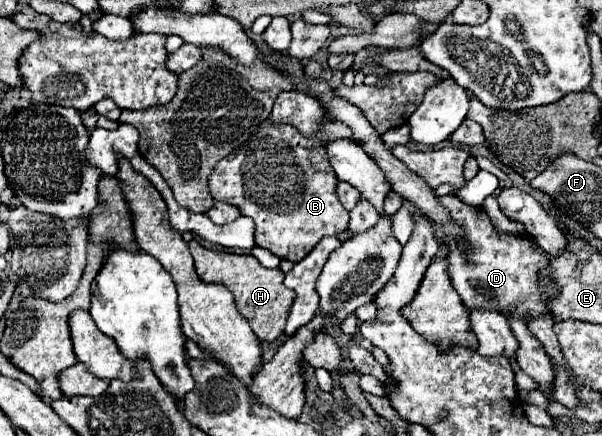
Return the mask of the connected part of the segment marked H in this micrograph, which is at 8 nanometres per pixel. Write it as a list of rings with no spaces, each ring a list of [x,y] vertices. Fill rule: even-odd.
[[[192,240],[188,248],[192,252],[198,276],[206,282],[224,284],[234,294],[238,312],[250,322],[254,334],[260,340],[274,342],[282,336],[288,310],[294,302],[294,290],[284,286],[284,272],[280,268],[274,268],[274,270],[264,268],[252,254],[228,254],[228,252],[206,250],[196,240]]]

